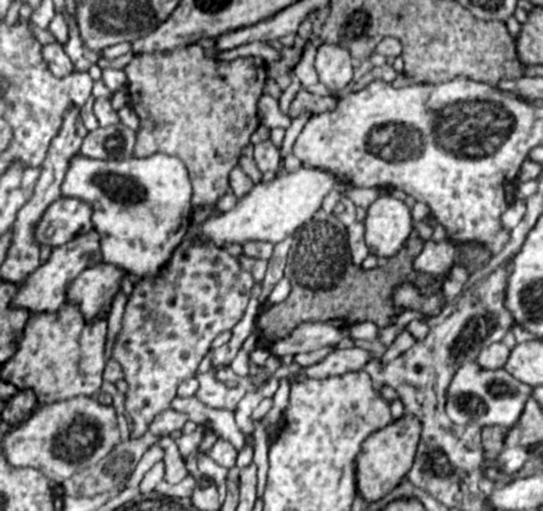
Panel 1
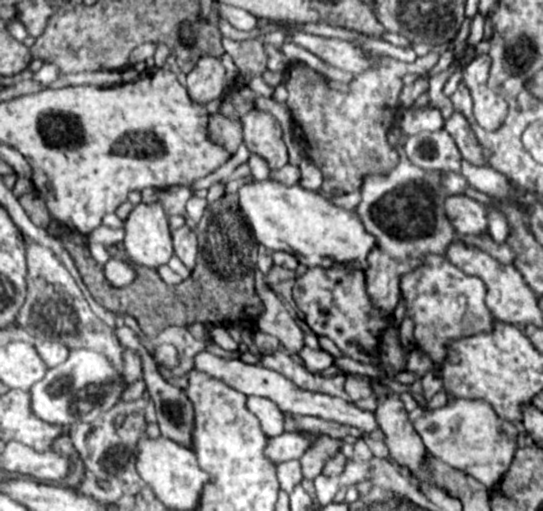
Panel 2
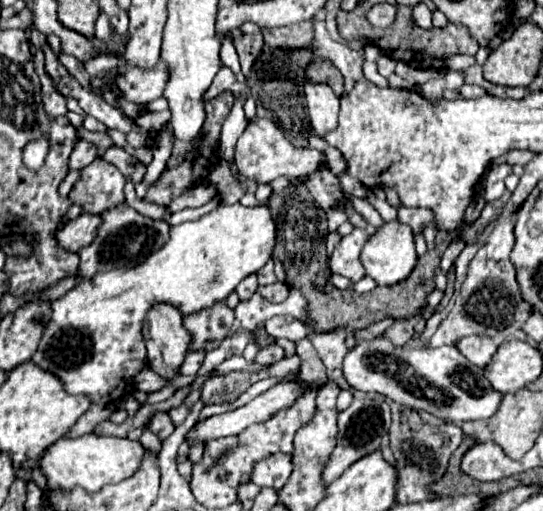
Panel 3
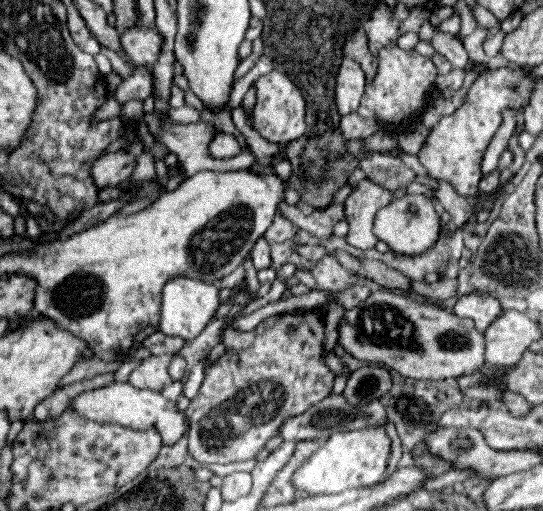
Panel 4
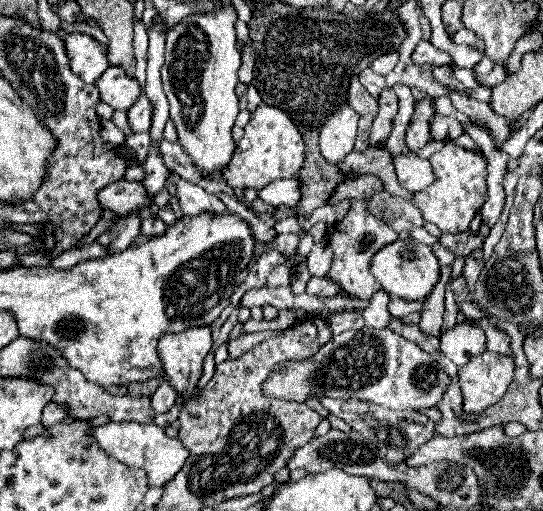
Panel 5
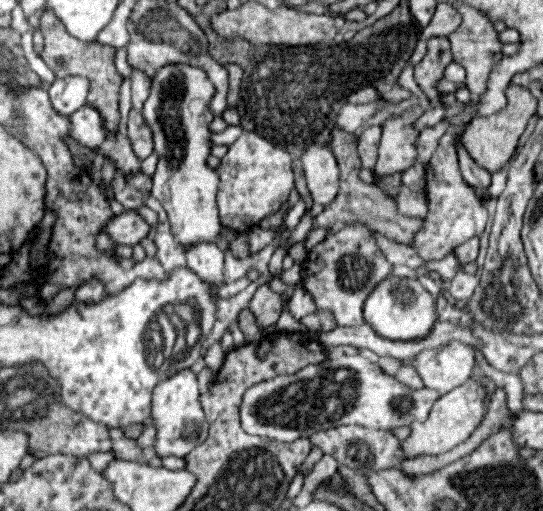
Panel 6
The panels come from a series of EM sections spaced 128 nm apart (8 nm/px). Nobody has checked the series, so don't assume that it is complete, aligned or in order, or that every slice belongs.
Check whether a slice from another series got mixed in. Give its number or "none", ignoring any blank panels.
none

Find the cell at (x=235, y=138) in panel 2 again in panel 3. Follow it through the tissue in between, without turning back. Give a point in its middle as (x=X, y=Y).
(x=324, y=186)

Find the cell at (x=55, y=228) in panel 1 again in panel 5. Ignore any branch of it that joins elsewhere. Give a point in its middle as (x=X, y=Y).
(x=124, y=197)

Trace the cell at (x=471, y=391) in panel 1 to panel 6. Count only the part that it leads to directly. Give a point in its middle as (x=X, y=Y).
(x=350, y=391)

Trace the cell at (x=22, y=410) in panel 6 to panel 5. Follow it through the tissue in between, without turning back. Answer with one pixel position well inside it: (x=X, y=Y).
(x=24, y=358)

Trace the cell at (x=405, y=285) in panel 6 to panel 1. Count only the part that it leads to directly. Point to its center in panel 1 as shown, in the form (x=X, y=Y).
(x=389, y=223)

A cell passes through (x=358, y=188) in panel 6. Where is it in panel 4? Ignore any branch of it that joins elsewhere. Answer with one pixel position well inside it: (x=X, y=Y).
(x=356, y=48)

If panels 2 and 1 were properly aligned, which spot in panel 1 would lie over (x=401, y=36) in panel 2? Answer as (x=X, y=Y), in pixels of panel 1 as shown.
(x=141, y=36)

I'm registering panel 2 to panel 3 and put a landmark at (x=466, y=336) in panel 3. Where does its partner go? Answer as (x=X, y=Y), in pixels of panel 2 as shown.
(x=72, y=335)

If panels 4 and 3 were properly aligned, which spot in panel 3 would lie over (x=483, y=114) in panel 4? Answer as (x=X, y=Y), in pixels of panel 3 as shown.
(x=461, y=150)

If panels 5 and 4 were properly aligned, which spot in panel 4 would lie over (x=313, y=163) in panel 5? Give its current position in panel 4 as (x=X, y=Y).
(x=319, y=130)

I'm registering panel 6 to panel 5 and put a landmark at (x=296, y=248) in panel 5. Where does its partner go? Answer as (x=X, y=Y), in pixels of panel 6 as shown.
(x=282, y=277)

